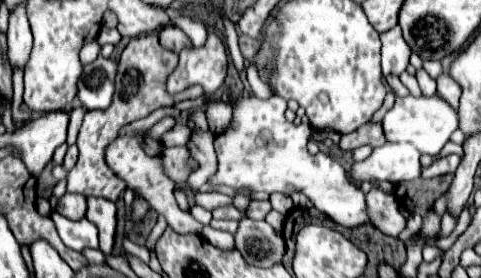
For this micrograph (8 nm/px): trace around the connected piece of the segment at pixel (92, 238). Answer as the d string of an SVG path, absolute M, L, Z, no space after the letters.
M52 212L50 218L54 220L56 230L68 248L76 252L82 252L84 248L98 248L98 230L86 218L74 222L74 220L60 216L58 212Z

